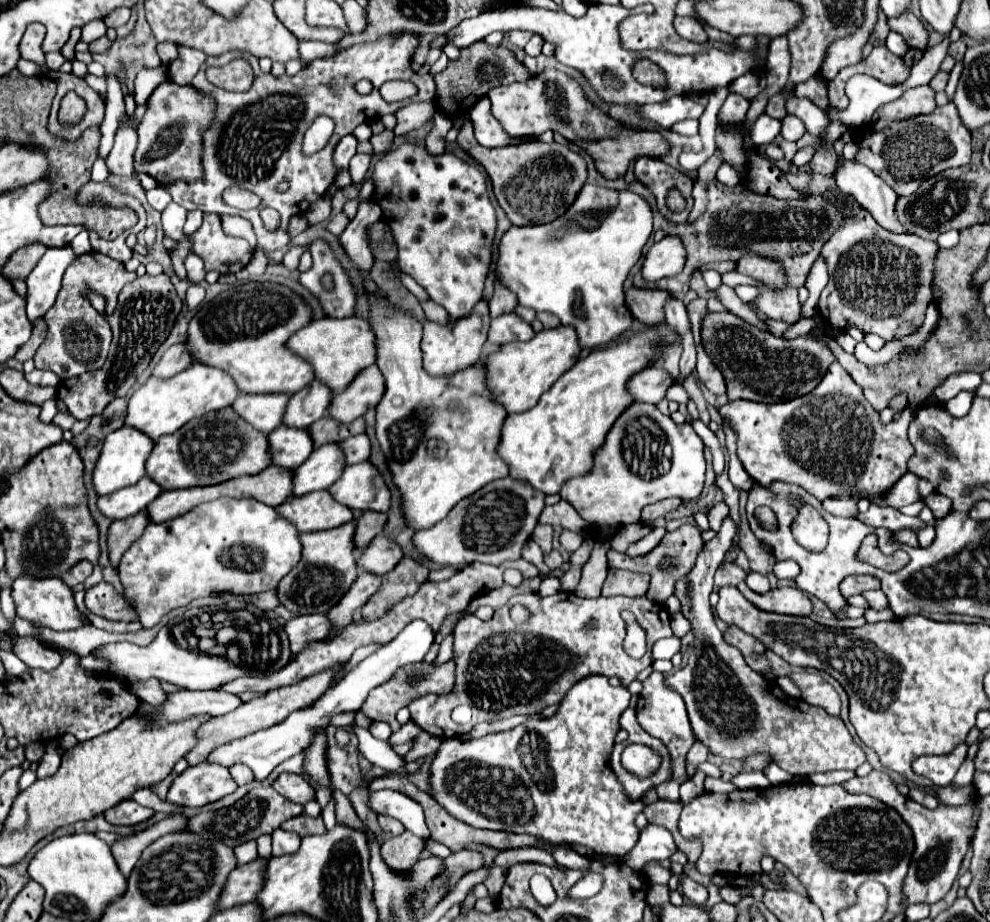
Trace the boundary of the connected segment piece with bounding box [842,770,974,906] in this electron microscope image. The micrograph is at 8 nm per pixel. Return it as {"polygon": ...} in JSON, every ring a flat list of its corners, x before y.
{"polygon":[[872,770,868,776,864,778,852,778,848,782,842,784,848,792,860,792,860,794,868,794,872,798,882,800,884,804,892,806,894,810,900,812,900,816,906,820,906,824,912,828,914,832,914,840,916,840,916,850,910,862,910,870,904,882,904,896,906,896,906,906,910,904,918,904,918,902,926,902,926,904,934,904,940,898,946,896,946,892,952,888,952,882,958,876,960,864,964,860,964,854,968,850,968,844,974,836,972,830,972,814,974,814,974,804,966,804,966,806,944,806,940,804,938,808,930,810,918,802,914,802,908,796,902,796,896,790,894,780,880,770]]}

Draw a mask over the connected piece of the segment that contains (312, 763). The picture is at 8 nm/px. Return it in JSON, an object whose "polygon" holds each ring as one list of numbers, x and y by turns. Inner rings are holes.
{"polygon":[[320,732,304,754,306,754,304,760,306,774,310,774,314,780,318,780,324,786,330,786,330,776,326,770,326,734]]}

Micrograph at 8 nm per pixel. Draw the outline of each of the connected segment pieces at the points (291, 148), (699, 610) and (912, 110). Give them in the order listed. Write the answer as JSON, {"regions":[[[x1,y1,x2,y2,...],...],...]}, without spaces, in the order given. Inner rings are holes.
{"regions":[[[394,32,386,34,374,42,364,42,356,44,350,48,338,50,332,58,318,58,312,60,310,64,302,66,302,70,294,76,282,74,282,76,272,76,264,74,258,66,256,56,248,56,246,60,254,68,256,74,256,84,242,94,236,92,226,92,216,88,206,80,206,68,212,64,224,64,234,58,238,58,242,52,228,52,222,56,206,56,204,52,198,52,194,48,178,46,178,58,172,62,172,70,168,70,168,76,172,76,172,82,180,86,194,86,196,90,210,94,218,102,218,116,216,122,210,130,204,134,204,176,198,182,184,184,182,180,164,186,174,202,184,206,186,210,202,210,202,212,216,212,216,214,234,214,234,216,244,216,252,222,258,246,274,252,282,250,288,242,288,222,292,216,302,212,302,202,304,202,304,212,312,202,322,198,326,190,330,188,330,180,334,180,334,162,332,162,332,150,334,144,346,134,350,134,358,124,368,122,372,118,380,118,384,114,394,114,398,108,406,106,408,102,402,104,388,104,378,88,386,80,410,80,418,86,418,102,436,102,436,82,434,78,424,72,416,74,412,70,412,54,420,46,420,36,414,36,414,32],[358,80,370,80,372,82,372,92,362,96,356,92,354,84],[318,116,328,116,334,120,336,130,328,142,328,146,306,158,300,152,302,146,302,136,310,128,310,124],[258,164,260,164,260,182,258,182],[264,176,280,176,280,178,264,178],[280,182,288,182,288,190,278,190],[232,186,244,186,246,190,254,192,256,196,262,198,260,208,274,208,282,216,282,224,276,232,268,232,262,226,260,220,260,208,256,210,236,210,224,204,222,192]],[[728,516,720,532,700,550,686,580,678,580,674,588,674,596,680,600,680,612,692,626,694,652,682,670,676,670,666,678,666,684,684,698,696,742,704,744,716,756,734,758,734,754,766,752,792,776,856,770,866,756,840,718,834,718,822,708,810,706,802,700,788,698,776,682,768,682,764,676,754,672,738,648,724,642,722,632,714,622,708,596,714,588,714,572,722,564,722,556,730,548,734,534,736,524]],[[916,86,906,90,898,100,882,106,874,118,872,118,872,126,874,128,884,128,888,122,896,120,896,118,908,118,908,116,916,116,916,114,930,114,936,108,934,102,934,90,930,86]]]}

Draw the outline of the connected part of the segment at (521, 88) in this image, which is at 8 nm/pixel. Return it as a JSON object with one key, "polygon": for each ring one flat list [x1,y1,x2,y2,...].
{"polygon":[[546,68,544,72,532,76,530,80,526,82,514,82,514,84,506,84,506,86,496,86,492,88,486,98,490,100,492,104,492,114,494,118,502,124,504,132,512,138,522,138,522,136,534,136,534,134,542,134,546,130,552,130,552,132,558,132,562,134,566,140,574,142,576,146,580,146,592,160,594,160,594,166,596,170,604,176,604,178,610,178,610,180,616,180,616,178,622,178,626,172,628,172,628,166,634,158,640,158,640,156,648,156,648,158,664,158,668,152,670,152,670,144,668,140,656,132,656,130,628,130,624,126,620,126,614,118,610,118,608,114,604,114,604,110,600,110,598,106,594,106,586,94,584,94,584,88,568,74,556,70,556,68]]}

